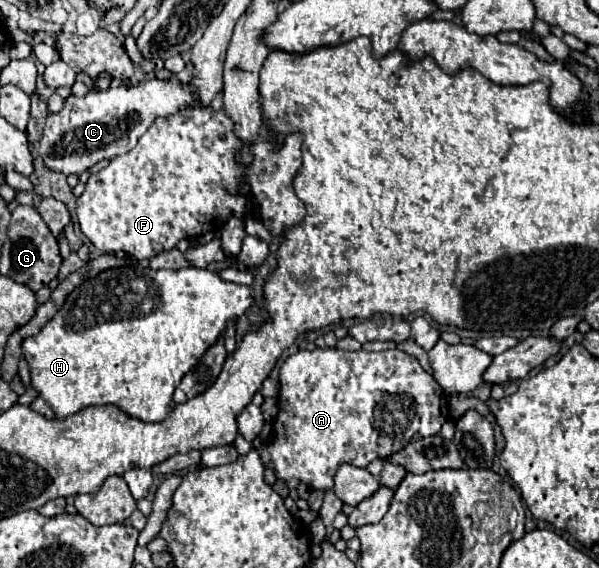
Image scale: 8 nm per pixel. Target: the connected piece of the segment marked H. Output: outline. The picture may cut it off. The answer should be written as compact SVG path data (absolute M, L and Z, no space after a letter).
M123 265L123 267L117 267L117 269L107 269L107 271L99 273L97 277L83 281L67 297L65 305L57 311L57 315L35 337L29 337L29 339L23 341L23 355L25 355L25 359L29 361L29 367L31 367L31 385L37 389L39 397L43 397L51 405L57 419L69 417L69 415L73 415L73 413L89 407L89 405L113 403L119 409L123 409L125 413L129 413L131 417L137 417L141 421L149 421L149 423L163 421L171 413L171 397L173 397L175 387L183 379L183 375L189 373L197 365L197 361L203 357L203 353L211 345L217 343L217 339L227 331L227 323L235 323L235 319L245 315L251 305L253 305L253 297L251 297L249 287L237 285L237 283L227 283L217 273L207 271L207 269L187 267L187 269L177 269L177 271L169 271L169 269L153 271L147 265Z

